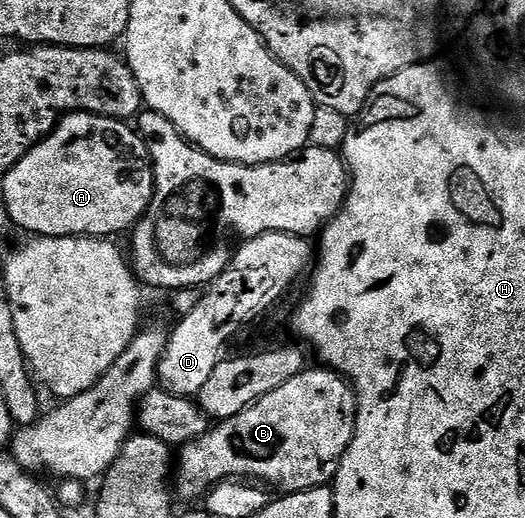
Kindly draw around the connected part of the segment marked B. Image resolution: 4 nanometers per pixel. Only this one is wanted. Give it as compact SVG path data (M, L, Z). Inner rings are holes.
M305 369L298 377L286 381L286 385L274 389L274 393L266 393L266 397L254 401L254 405L242 409L242 413L217 422L200 440L179 448L174 463L175 494L200 501L225 479L259 481L269 488L281 487L279 490L284 493L331 484L356 432L356 395L344 376L327 369L319 370Z

